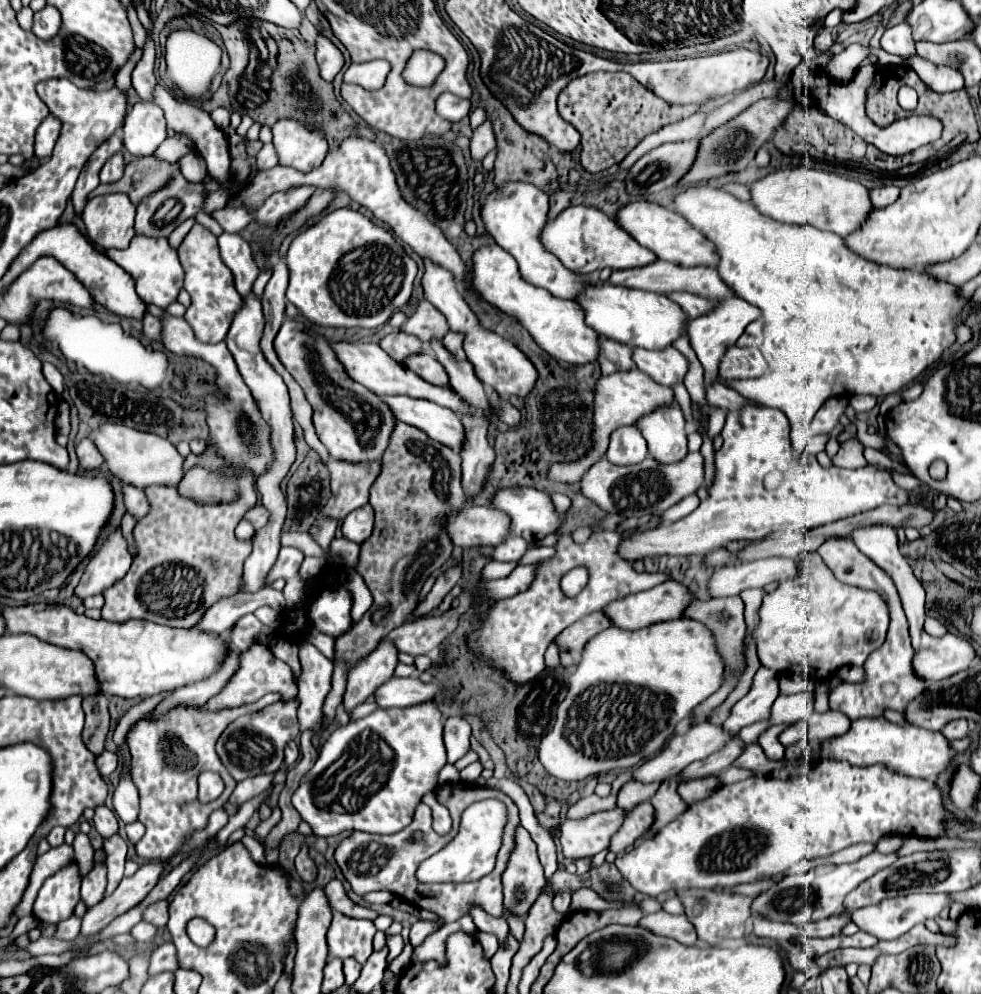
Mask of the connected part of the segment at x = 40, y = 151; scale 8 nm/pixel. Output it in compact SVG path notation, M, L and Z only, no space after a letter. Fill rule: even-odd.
M48 116L42 126L38 128L38 134L36 134L36 156L38 158L48 158L58 142L58 136L60 136L60 130L62 130L62 122L54 116Z

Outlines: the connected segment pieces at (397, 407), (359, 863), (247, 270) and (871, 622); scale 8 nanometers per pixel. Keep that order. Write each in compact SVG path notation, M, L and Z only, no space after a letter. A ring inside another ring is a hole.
M406 396L396 398L384 398L390 408L394 410L394 418L400 422L406 422L414 428L424 430L432 440L460 452L466 442L466 430L460 422L460 418L434 402L426 400L414 400Z
M456 782L456 784L446 784L446 786L440 786L436 790L436 798L450 810L452 814L452 820L454 820L454 826L448 834L440 836L434 832L432 828L432 810L426 806L426 804L418 804L416 806L416 812L414 812L414 820L400 832L396 834L388 834L388 836L382 836L382 834L368 834L368 832L360 832L360 830L354 830L334 852L334 858L336 858L336 864L340 866L344 878L350 882L352 890L358 894L358 896L366 896L368 892L376 892L376 890L388 890L408 902L412 902L414 906L418 908L426 908L426 910L432 910L436 912L438 916L442 916L444 922L456 922L460 916L466 914L468 906L470 904L478 904L482 906L488 914L494 914L494 916L502 916L502 884L500 884L500 874L504 872L506 868L506 862L508 862L508 854L514 846L514 828L518 826L518 808L514 806L514 802L510 802L510 798L502 792L496 792L496 790L484 790L484 788L470 788L468 784L464 782ZM488 798L496 798L500 802L504 802L506 810L508 810L508 822L506 822L506 834L504 834L504 844L496 856L496 868L486 874L484 878L476 880L476 882L460 882L460 884L424 884L424 882L418 882L416 878L416 870L418 866L430 858L432 854L436 854L438 850L442 850L458 832L458 826L460 826L460 816L462 812L472 804L472 802L478 802L478 800L488 800Z
M224 232L224 234L218 236L218 244L220 244L222 260L226 262L226 266L234 274L236 290L242 296L250 294L252 288L254 288L254 282L256 282L256 278L260 274L260 270L258 270L254 258L252 258L248 242L242 236Z
M816 552L802 554L802 574L796 580L780 582L774 592L766 594L758 616L760 624L756 630L756 646L760 662L776 672L802 666L816 678L830 678L832 672L848 664L862 666L866 656L884 644L890 624L890 608L878 592L840 582Z

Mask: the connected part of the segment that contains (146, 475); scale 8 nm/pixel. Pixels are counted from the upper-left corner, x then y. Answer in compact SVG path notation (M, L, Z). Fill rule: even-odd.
M106 424L100 426L96 436L92 434L94 444L104 456L106 468L112 476L118 476L122 482L146 488L146 486L172 486L176 488L184 478L184 458L166 438L150 432L138 432L124 424Z

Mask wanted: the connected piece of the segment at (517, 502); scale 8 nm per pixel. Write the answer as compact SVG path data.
M506 488L496 494L494 506L512 520L512 534L536 542L558 532L568 512L558 512L552 498L536 488Z

